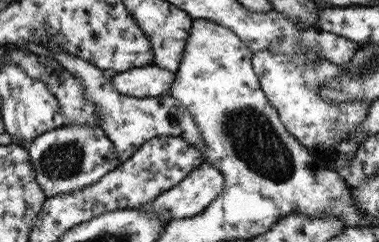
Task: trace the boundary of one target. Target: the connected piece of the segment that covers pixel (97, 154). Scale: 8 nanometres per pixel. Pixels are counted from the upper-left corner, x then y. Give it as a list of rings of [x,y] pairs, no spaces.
[[[72,125],[53,129],[36,137],[25,146],[36,181],[48,198],[78,191],[100,181],[120,165],[114,144],[100,125]]]

